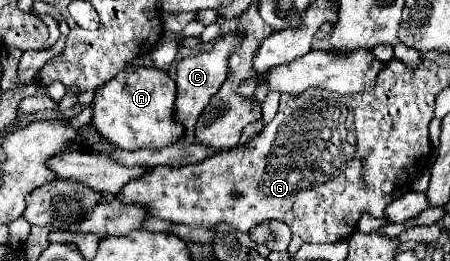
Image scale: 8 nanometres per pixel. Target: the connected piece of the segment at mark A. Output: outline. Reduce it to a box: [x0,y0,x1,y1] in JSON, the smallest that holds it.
[93,65,185,151]

